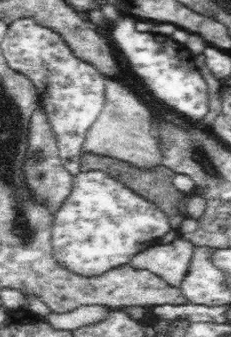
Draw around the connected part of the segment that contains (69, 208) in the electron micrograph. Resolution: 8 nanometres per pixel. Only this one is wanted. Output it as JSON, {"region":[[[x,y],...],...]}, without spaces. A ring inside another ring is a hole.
{"region":[[[101,170],[81,172],[73,178],[69,198],[53,216],[53,258],[59,266],[85,278],[101,276],[125,266],[135,254],[153,248],[171,230],[167,214],[137,196],[123,180],[115,180]]]}

